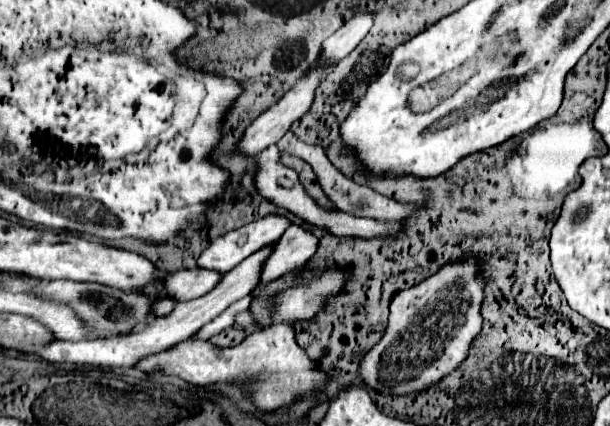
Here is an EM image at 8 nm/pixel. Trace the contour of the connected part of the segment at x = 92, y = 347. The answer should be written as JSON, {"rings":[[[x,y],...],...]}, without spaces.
{"rings":[[[274,243],[268,247],[262,247],[260,251],[256,251],[254,255],[250,255],[248,259],[244,259],[242,263],[238,263],[238,267],[234,267],[232,271],[228,271],[222,281],[214,287],[214,291],[206,293],[204,297],[192,299],[192,301],[184,301],[178,303],[172,313],[152,319],[142,331],[130,333],[130,335],[122,335],[122,337],[106,337],[106,339],[86,339],[86,341],[60,341],[54,339],[52,343],[34,349],[32,353],[50,361],[50,363],[78,363],[78,365],[98,365],[98,367],[106,367],[106,369],[128,369],[134,367],[136,363],[140,363],[142,359],[168,351],[174,345],[178,345],[180,341],[188,339],[194,331],[198,331],[202,325],[210,323],[214,317],[218,317],[224,309],[228,309],[232,303],[236,303],[238,299],[250,295],[250,291],[260,283],[260,273],[262,273],[262,265],[266,263],[266,259],[270,257],[270,251],[274,249]]]}

